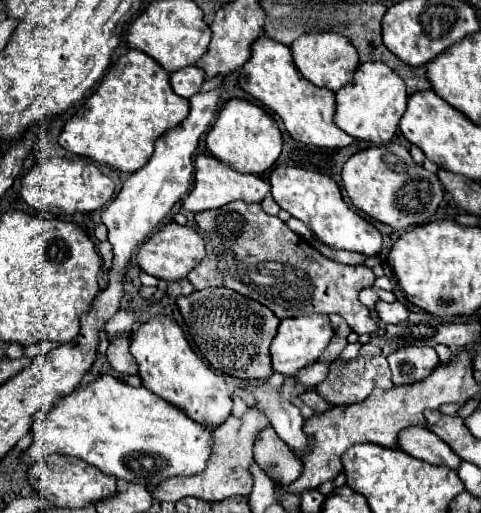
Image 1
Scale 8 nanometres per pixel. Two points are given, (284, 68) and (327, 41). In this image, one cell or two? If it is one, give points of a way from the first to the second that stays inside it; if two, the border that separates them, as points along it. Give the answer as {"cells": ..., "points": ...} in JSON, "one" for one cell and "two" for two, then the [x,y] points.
{"cells":"two","points":[[290,47],[294,64],[298,67],[300,74],[306,80],[312,82],[312,84],[320,88],[328,88],[328,90],[336,93]]}

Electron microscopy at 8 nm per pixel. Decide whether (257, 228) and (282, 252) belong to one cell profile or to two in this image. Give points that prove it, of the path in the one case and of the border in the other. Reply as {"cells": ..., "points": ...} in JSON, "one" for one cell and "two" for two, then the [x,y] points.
{"cells":"one","points":[[267,239]]}

